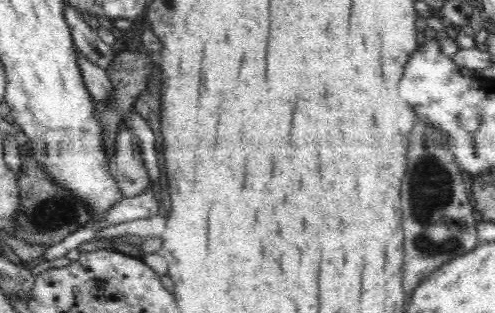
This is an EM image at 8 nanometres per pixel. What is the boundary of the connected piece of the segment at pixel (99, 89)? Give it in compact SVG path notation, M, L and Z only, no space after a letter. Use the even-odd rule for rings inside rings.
M77 50L77 55L78 67L82 71L83 83L85 83L92 99L99 101L99 103L110 103L113 98L113 84L109 81L105 69L95 65L81 51Z

